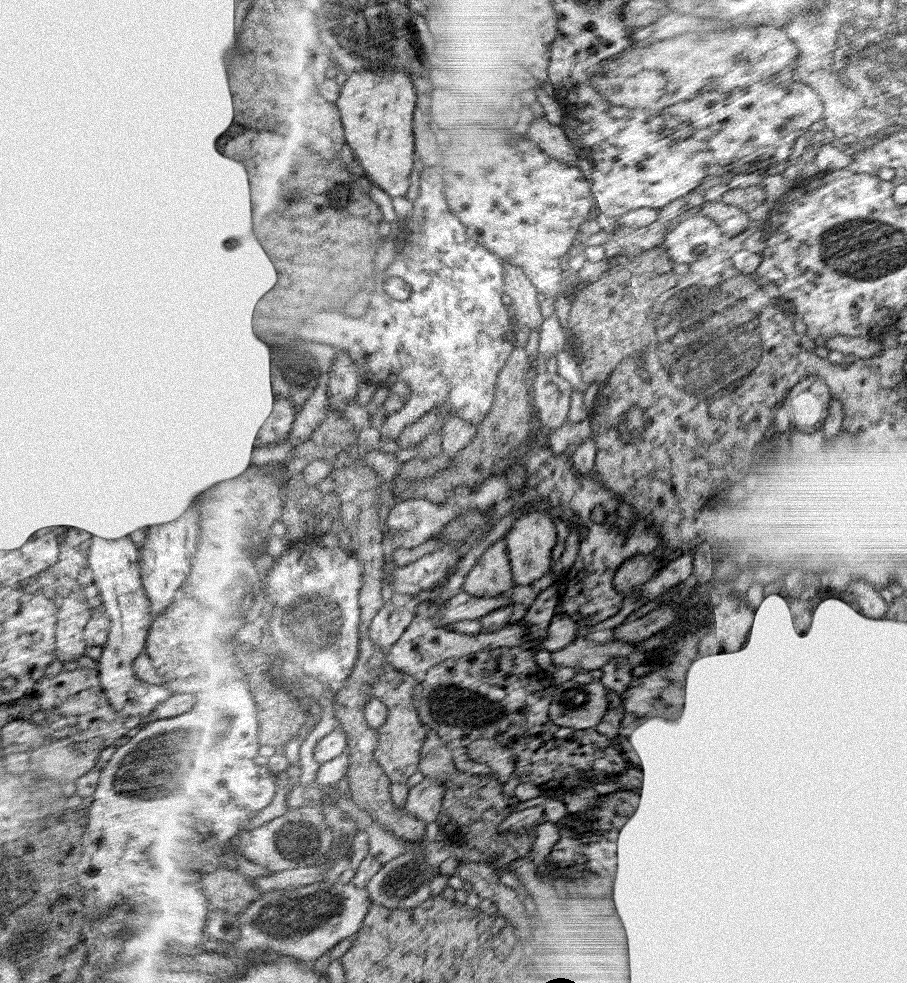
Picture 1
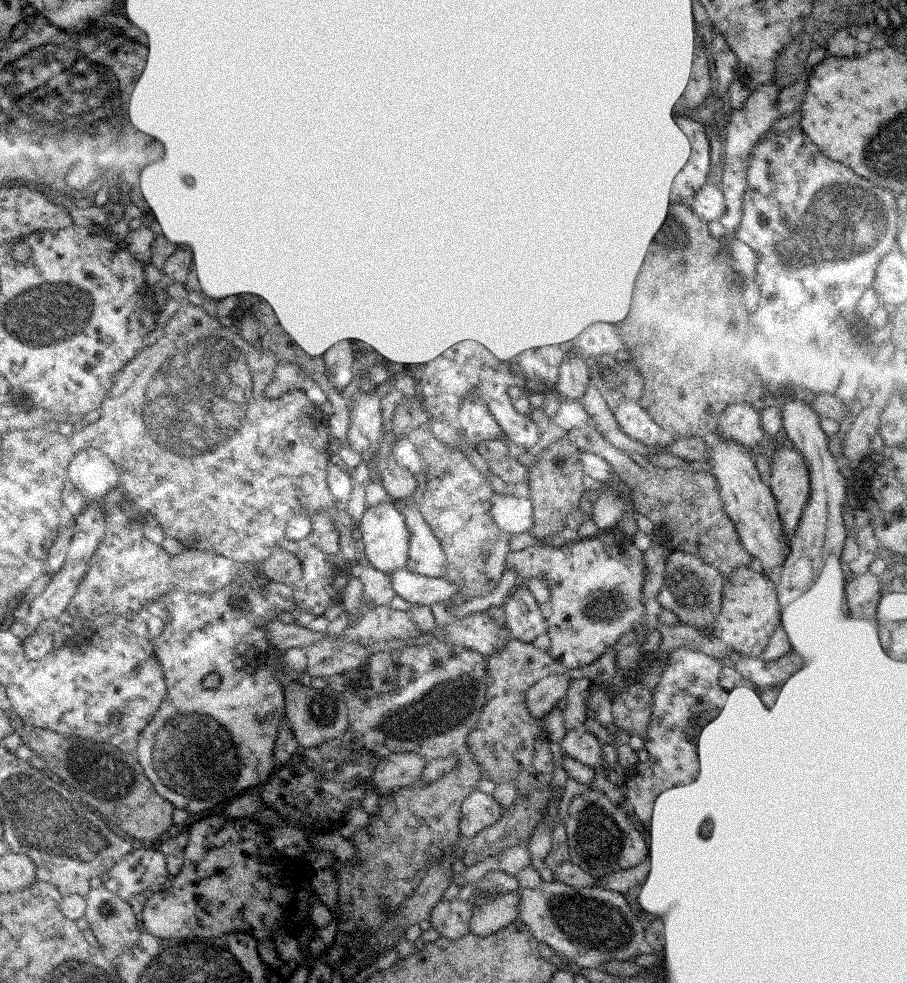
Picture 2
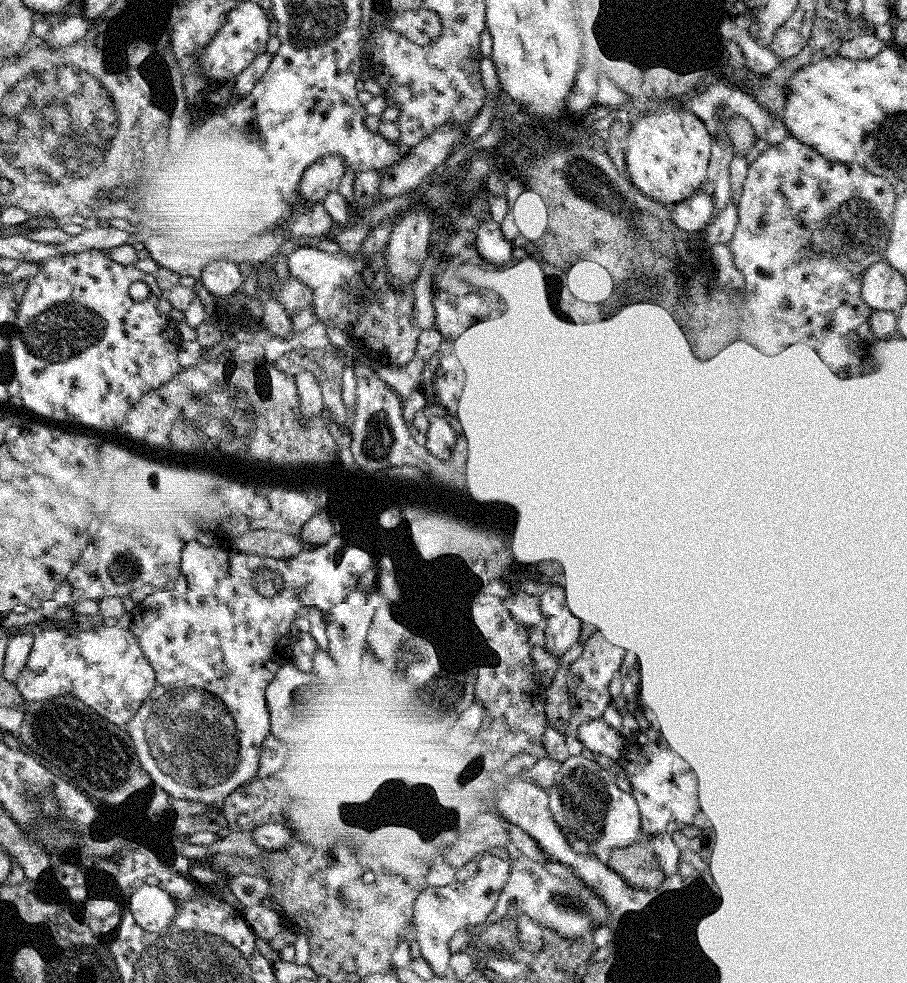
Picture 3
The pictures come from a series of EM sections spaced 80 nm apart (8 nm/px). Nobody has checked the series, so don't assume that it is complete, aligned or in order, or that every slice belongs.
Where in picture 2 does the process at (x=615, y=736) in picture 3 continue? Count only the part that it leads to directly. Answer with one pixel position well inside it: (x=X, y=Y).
(x=581, y=746)

